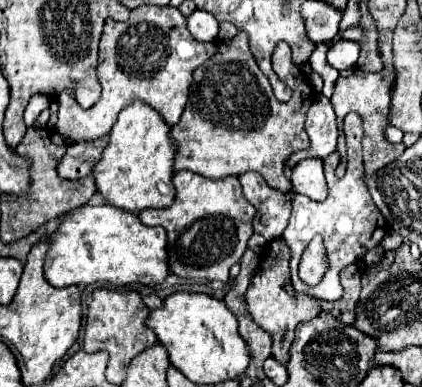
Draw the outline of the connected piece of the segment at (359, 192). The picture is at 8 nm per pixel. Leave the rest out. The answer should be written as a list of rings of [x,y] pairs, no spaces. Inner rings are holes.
[[[348,113],[346,119],[344,119],[342,129],[344,135],[346,135],[348,148],[346,175],[342,179],[338,179],[334,167],[330,167],[330,161],[323,160],[324,175],[326,183],[328,183],[326,201],[316,203],[316,201],[304,197],[304,195],[294,195],[292,215],[290,215],[288,227],[282,233],[282,239],[290,249],[290,275],[292,275],[294,291],[296,293],[306,293],[310,297],[326,301],[336,301],[342,297],[342,287],[338,283],[340,269],[344,269],[346,265],[356,263],[360,257],[366,255],[366,251],[376,247],[380,243],[380,239],[374,237],[374,231],[380,225],[384,225],[382,213],[374,205],[374,201],[368,193],[368,187],[364,183],[364,175],[362,175],[362,143],[360,143],[360,139],[362,139],[362,121],[358,121],[356,113]],[[314,235],[322,235],[326,251],[328,251],[330,266],[320,285],[308,287],[306,283],[300,283],[300,279],[298,279],[298,261],[300,261],[306,245],[312,241]]]

